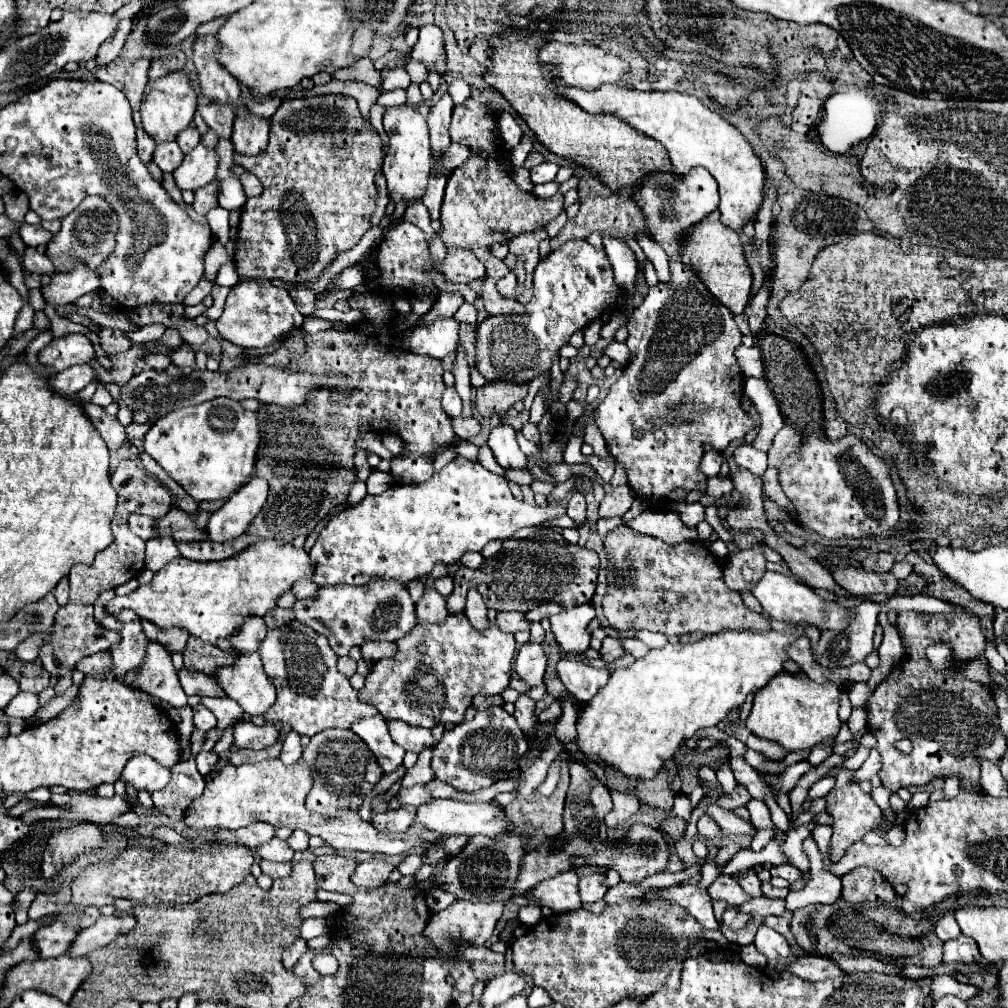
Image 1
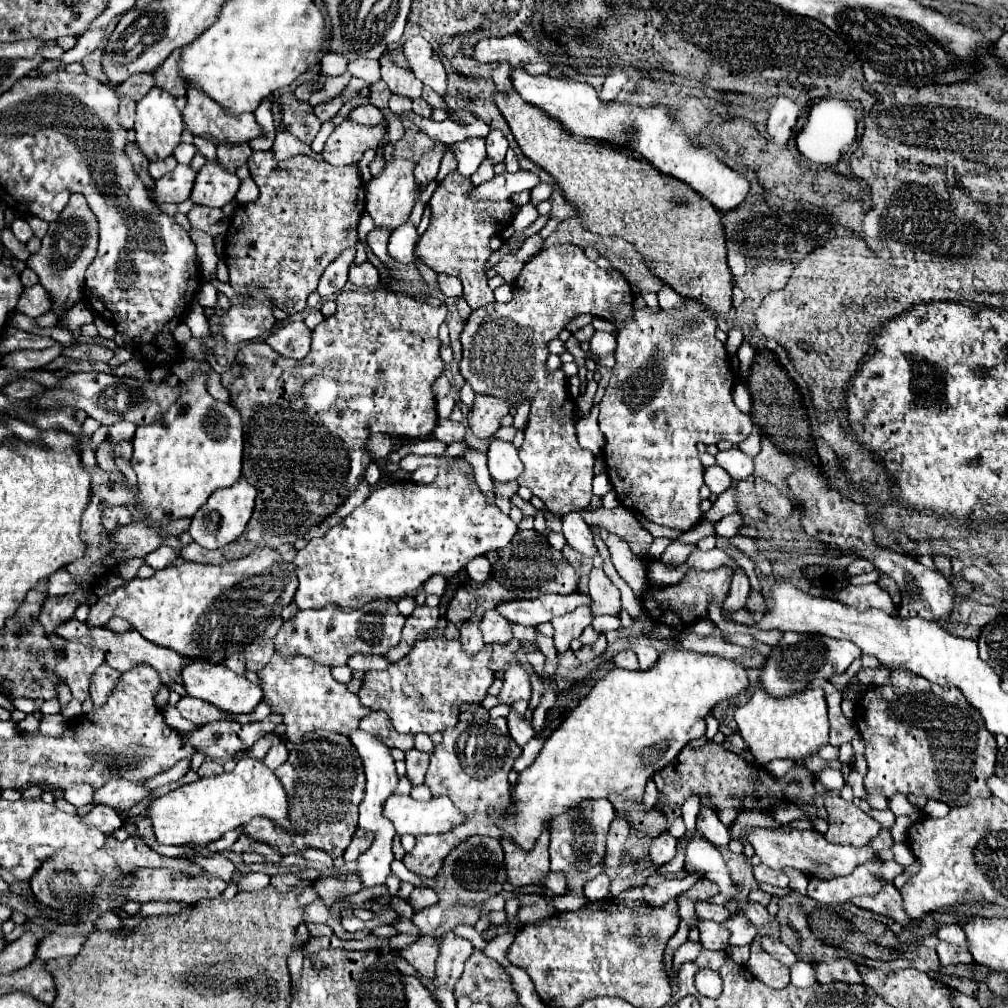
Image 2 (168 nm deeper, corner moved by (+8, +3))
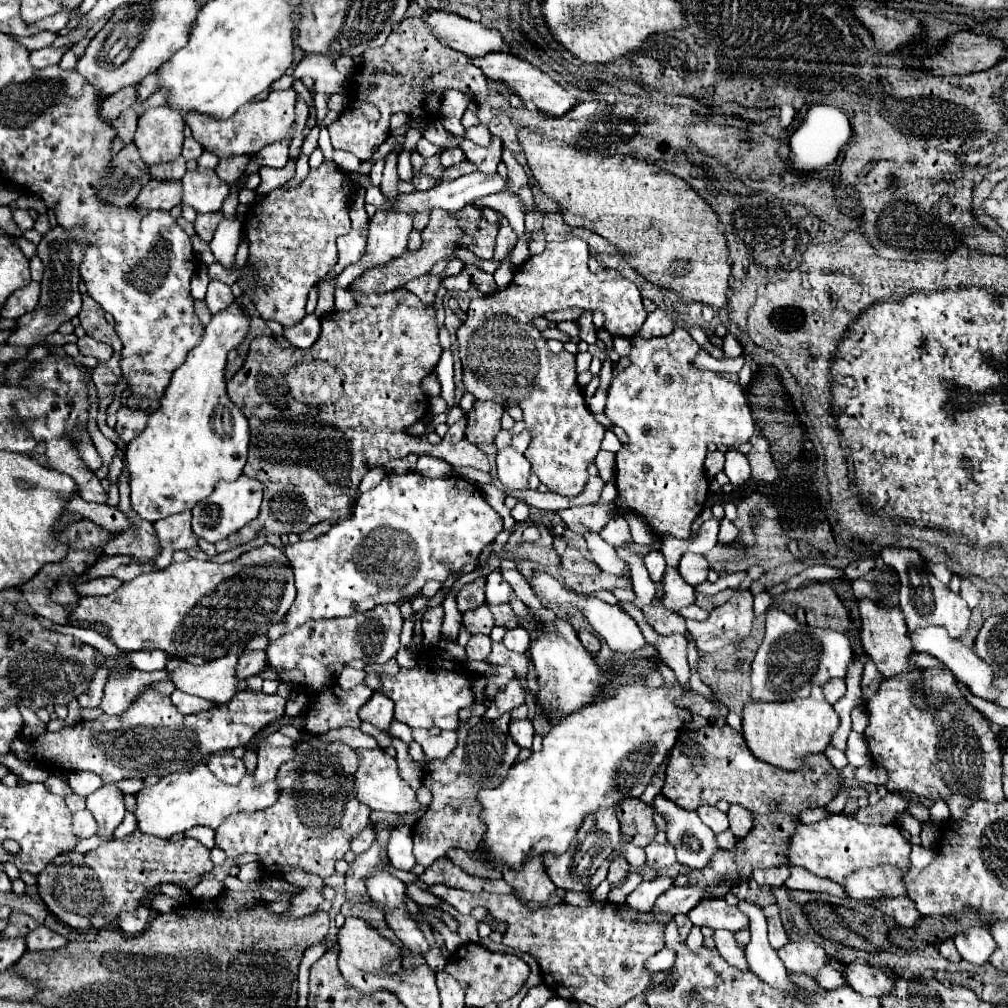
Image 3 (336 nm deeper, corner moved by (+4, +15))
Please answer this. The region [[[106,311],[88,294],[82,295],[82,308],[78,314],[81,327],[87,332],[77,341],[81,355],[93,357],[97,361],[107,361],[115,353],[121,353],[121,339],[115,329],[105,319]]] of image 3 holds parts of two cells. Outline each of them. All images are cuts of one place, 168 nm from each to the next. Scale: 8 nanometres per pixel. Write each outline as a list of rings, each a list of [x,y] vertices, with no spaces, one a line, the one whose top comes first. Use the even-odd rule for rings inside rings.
[[[88,294],[82,295],[82,308],[78,314],[81,320],[81,327],[85,329],[87,335],[96,339],[96,341],[111,345],[115,353],[121,353],[121,339],[115,329],[105,319],[106,311],[103,307],[93,300]]]
[[[85,335],[78,340],[78,350],[83,356],[86,355],[87,357],[93,357],[97,359],[97,361],[102,362],[107,361],[114,354],[111,345],[96,341],[96,339],[93,339],[90,335]]]

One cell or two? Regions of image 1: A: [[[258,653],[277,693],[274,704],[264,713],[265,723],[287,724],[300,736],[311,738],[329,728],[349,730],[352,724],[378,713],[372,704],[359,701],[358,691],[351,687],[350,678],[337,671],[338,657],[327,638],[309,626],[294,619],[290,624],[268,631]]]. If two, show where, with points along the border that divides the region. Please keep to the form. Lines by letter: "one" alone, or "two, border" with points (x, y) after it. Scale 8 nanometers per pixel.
A: one

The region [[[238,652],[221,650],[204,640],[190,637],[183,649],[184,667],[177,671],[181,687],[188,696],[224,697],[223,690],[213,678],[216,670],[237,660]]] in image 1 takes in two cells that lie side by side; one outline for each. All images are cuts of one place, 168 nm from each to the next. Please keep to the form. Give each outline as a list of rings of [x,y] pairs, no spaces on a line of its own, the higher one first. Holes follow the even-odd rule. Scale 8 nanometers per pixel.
[[[195,637],[187,640],[182,653],[184,668],[197,670],[203,672],[203,675],[212,677],[220,667],[234,664],[239,655],[234,649],[223,652],[216,645]]]
[[[181,667],[177,671],[181,687],[188,696],[198,694],[201,697],[224,697],[223,690],[212,676],[203,675],[203,672]]]

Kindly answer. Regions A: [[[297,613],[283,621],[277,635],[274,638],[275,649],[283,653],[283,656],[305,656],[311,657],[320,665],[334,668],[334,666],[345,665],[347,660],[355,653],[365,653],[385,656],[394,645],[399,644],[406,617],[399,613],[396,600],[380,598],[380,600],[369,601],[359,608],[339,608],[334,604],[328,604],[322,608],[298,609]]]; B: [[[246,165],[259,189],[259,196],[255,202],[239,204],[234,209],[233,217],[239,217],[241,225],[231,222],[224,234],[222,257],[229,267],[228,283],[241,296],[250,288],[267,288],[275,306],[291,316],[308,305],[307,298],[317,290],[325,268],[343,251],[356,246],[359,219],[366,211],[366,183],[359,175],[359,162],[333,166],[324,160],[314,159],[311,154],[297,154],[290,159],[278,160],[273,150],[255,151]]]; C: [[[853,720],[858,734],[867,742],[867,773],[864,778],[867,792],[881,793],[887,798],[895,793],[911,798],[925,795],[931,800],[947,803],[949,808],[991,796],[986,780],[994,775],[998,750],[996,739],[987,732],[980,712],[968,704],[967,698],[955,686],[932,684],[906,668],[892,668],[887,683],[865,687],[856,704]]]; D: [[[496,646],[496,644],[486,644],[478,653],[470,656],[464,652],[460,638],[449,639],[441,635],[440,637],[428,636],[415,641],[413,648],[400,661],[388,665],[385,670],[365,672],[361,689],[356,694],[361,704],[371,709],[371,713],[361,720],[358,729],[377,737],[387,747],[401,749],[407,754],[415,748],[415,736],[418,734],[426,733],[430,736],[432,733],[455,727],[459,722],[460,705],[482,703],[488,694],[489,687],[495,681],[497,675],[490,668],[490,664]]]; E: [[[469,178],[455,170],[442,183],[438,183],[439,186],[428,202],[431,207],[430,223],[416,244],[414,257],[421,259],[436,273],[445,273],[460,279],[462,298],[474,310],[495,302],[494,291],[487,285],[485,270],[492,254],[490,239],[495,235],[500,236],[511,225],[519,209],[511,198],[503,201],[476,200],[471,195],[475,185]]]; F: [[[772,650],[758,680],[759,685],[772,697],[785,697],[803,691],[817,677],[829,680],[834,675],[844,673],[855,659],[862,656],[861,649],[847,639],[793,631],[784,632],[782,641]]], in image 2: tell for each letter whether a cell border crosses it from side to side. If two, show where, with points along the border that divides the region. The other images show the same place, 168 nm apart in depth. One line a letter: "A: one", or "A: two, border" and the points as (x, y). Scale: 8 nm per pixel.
A: one
B: one
C: one
D: two, border (371, 712), (373, 710), (382, 711), (399, 732), (414, 736)
E: one
F: one

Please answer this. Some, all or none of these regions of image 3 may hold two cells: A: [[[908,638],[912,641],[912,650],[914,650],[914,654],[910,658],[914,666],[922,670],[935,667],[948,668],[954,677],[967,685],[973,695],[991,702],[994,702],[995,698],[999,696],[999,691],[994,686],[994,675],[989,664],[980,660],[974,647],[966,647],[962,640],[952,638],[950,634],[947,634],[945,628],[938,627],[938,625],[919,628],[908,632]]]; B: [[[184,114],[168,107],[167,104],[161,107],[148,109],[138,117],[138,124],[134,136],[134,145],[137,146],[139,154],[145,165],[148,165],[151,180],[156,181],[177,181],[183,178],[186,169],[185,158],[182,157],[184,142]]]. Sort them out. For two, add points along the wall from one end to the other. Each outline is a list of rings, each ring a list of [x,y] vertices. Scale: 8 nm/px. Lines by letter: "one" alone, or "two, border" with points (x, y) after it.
A: two, border (914, 653), (925, 651), (933, 654), (946, 667)
B: two, border (181, 156), (177, 156), (170, 161), (154, 164), (150, 168)

